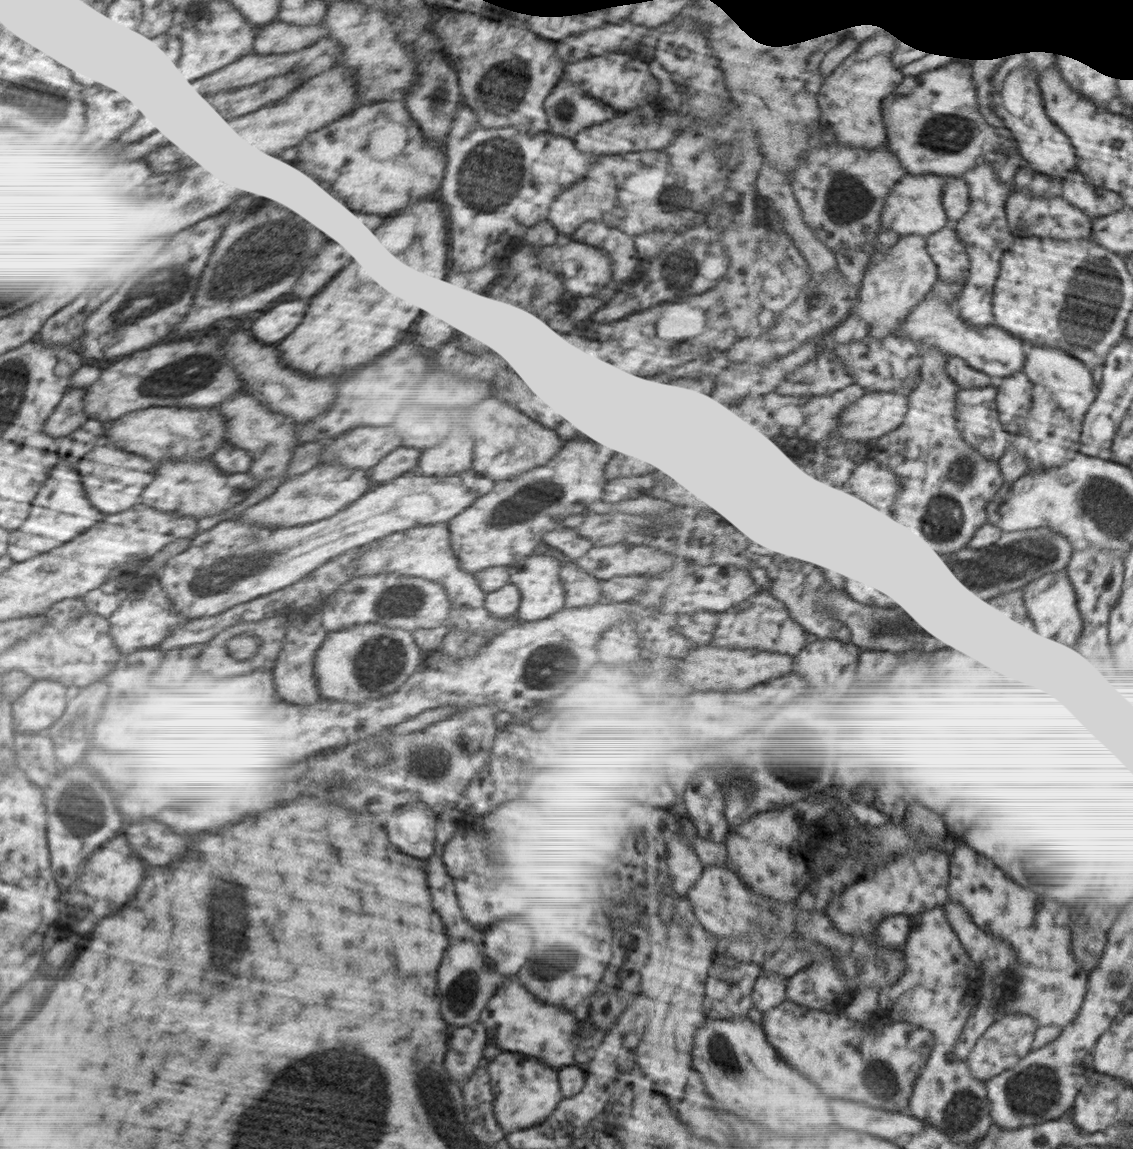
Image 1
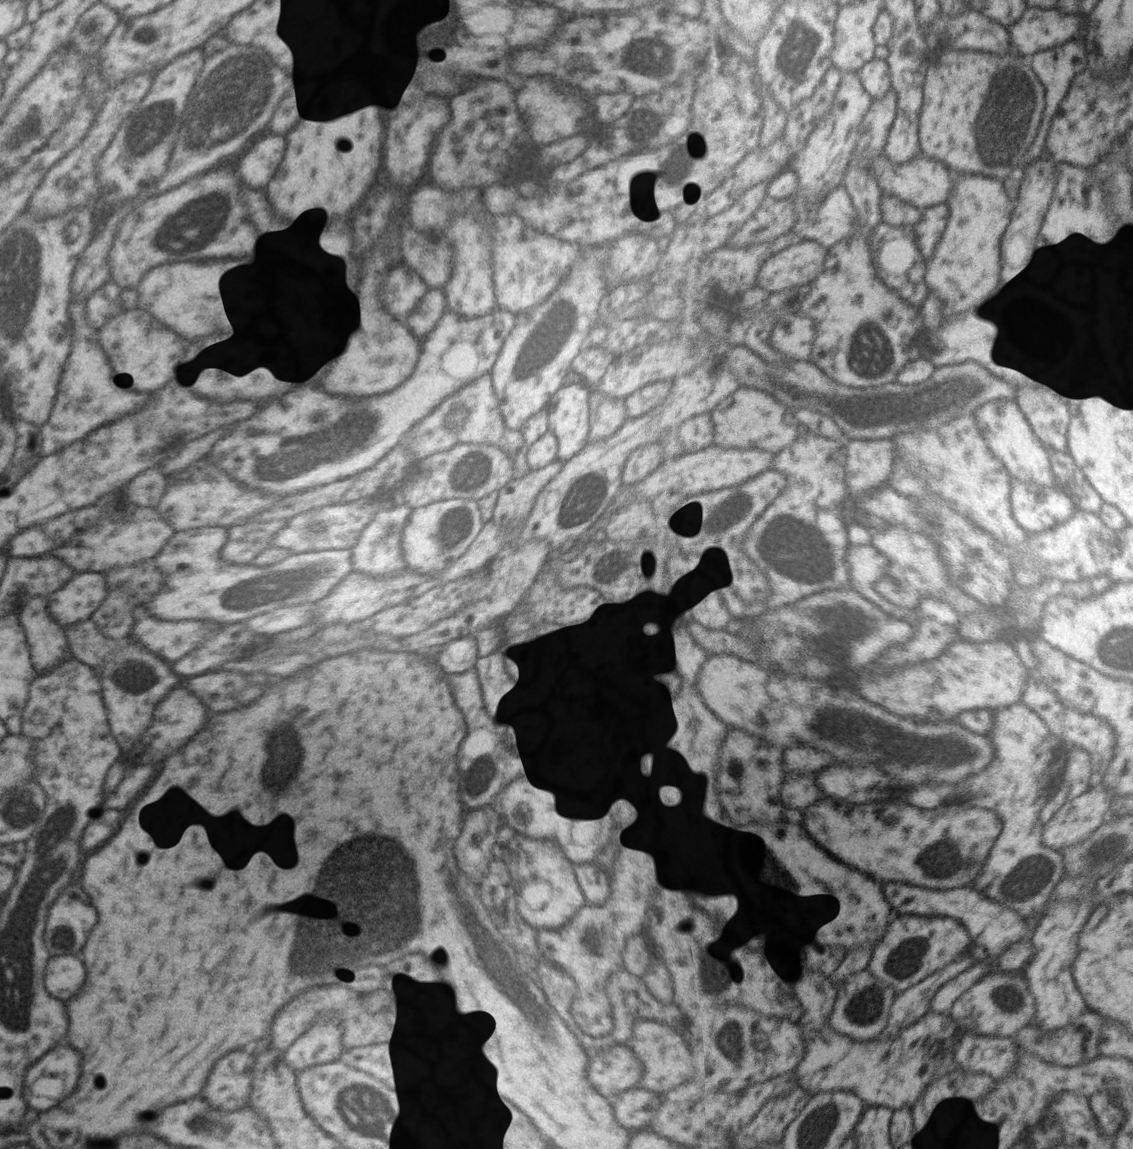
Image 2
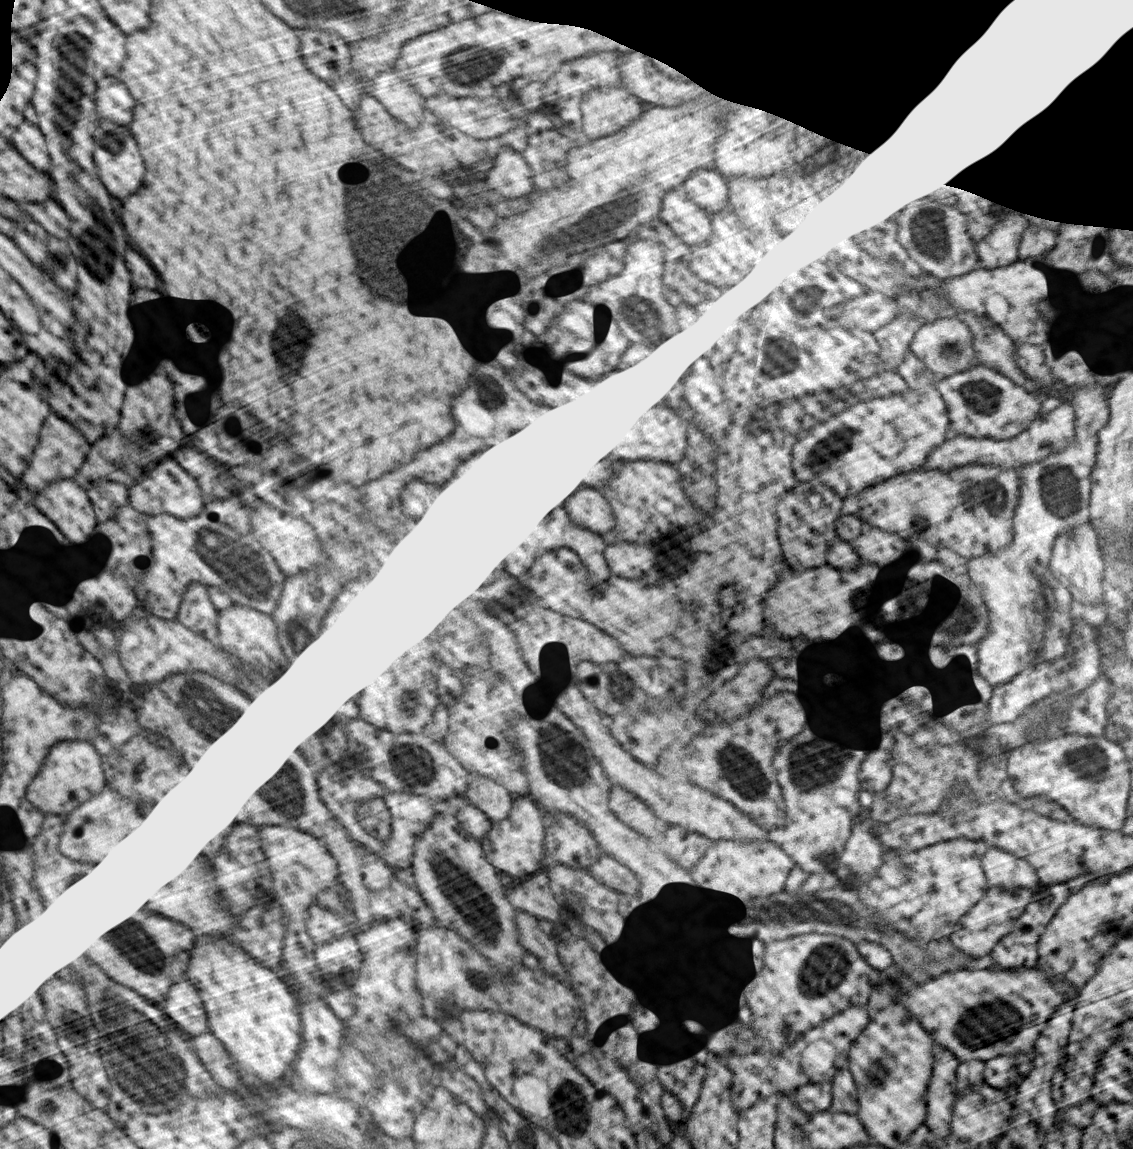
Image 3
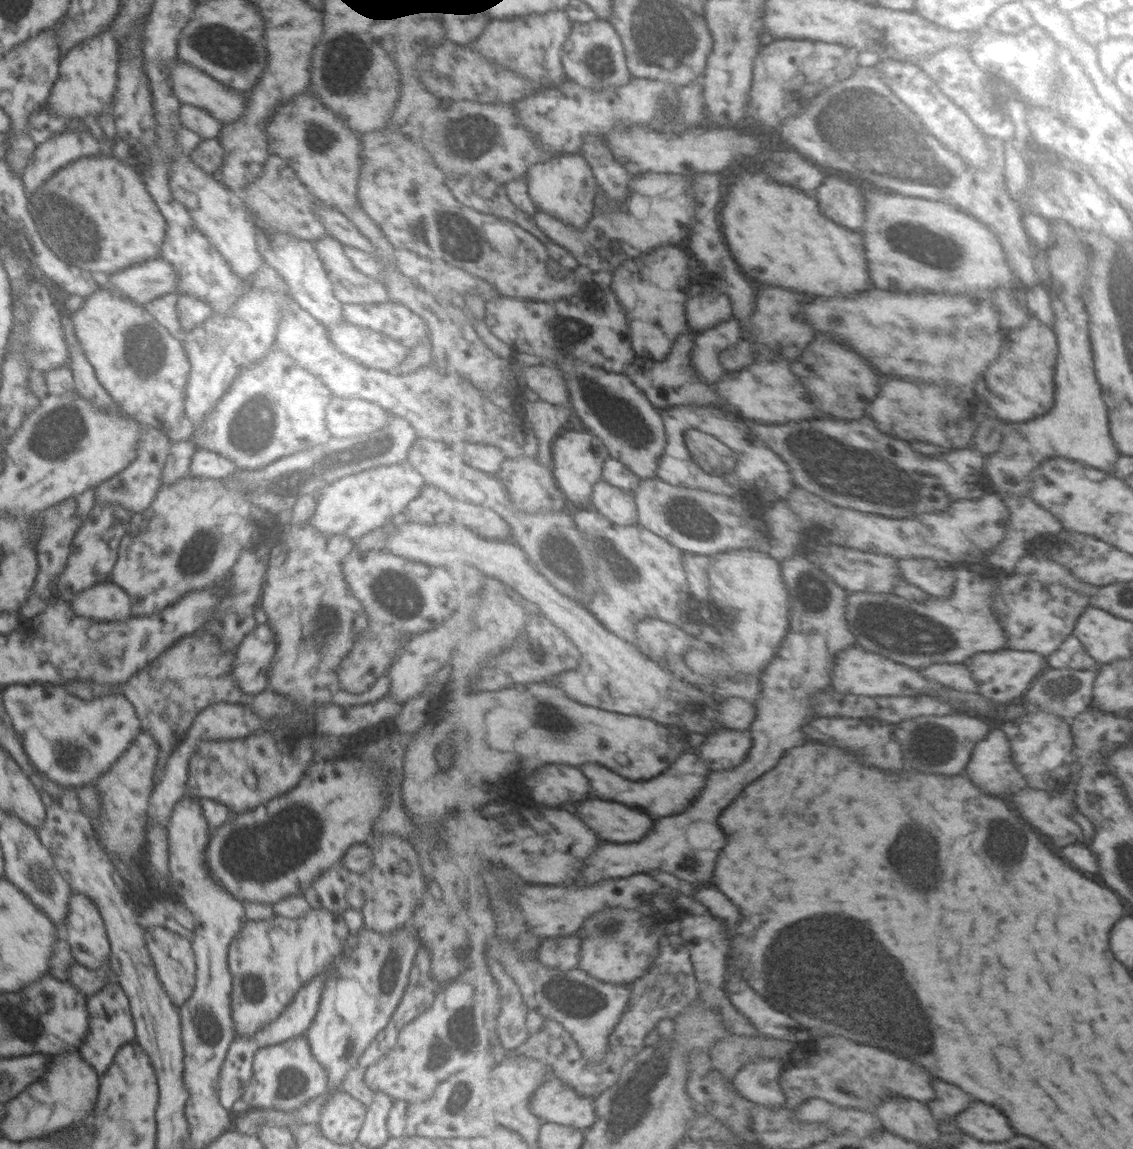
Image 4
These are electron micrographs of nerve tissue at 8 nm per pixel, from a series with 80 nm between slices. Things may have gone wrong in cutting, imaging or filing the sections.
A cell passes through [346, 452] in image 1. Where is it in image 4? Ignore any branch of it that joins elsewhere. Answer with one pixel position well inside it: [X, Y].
[710, 343]

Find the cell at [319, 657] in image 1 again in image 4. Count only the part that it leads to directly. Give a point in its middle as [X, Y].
[751, 596]

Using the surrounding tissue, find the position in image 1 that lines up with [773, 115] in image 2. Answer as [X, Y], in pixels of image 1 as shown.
[821, 264]

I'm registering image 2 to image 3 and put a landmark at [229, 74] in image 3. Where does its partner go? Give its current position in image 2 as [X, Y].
[159, 1034]

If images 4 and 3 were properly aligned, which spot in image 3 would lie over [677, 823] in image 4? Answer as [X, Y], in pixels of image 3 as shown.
[493, 438]

